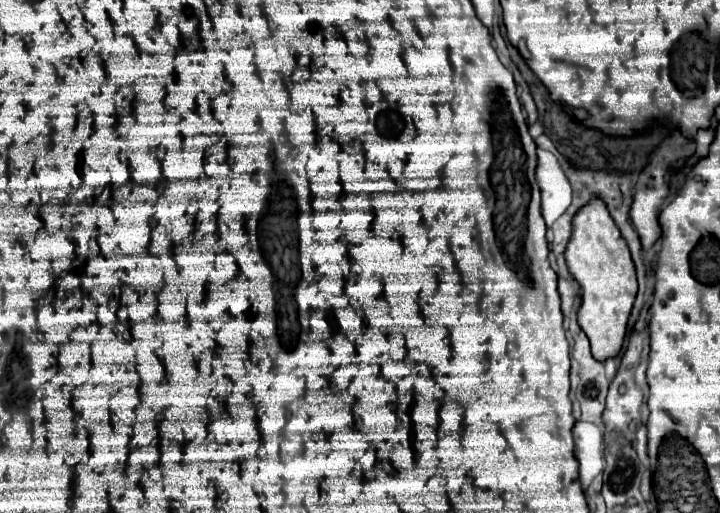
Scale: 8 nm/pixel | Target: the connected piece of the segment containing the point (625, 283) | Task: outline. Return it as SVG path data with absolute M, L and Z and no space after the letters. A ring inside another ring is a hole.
M592 199L592 203L588 203L588 207L576 215L574 233L566 249L566 263L582 289L578 323L590 339L592 355L598 361L616 357L624 345L626 325L638 293L638 283L628 245L600 199Z

